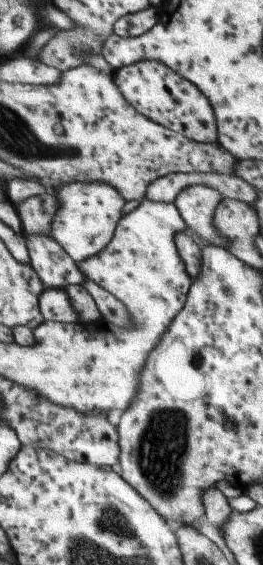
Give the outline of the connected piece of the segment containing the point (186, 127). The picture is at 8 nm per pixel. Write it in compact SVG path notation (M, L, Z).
M140 61L116 70L113 76L127 101L155 123L201 143L216 144L219 141L217 119L211 101L195 83L191 83L171 67L157 61Z

